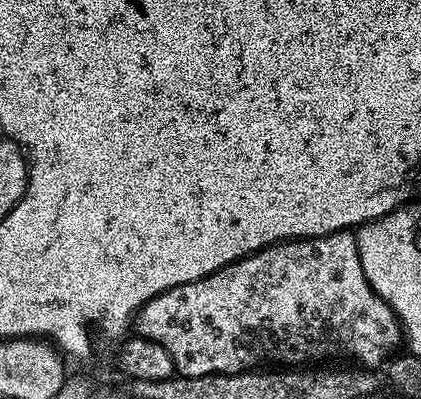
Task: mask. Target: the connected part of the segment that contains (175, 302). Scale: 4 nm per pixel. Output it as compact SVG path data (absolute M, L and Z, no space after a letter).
M338 231L332 235L322 235L320 239L292 239L286 243L274 243L264 251L247 255L246 258L239 259L238 262L231 263L228 267L222 267L209 277L169 289L150 299L139 310L133 320L133 327L142 338L157 341L157 345L161 345L161 349L165 349L165 353L169 353L169 357L173 357L176 372L188 379L206 375L240 375L243 371L259 369L264 365L319 365L324 361L354 361L364 368L375 369L378 368L378 363L386 364L400 350L398 347L401 347L404 342L399 318L395 316L389 304L384 302L369 285L369 281L365 277L365 269L361 269L357 241L351 231Z

